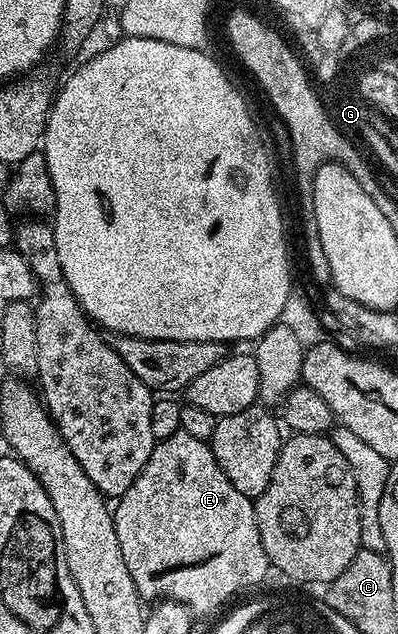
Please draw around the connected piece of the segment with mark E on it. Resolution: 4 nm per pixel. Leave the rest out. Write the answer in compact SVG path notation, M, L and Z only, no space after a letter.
M177 431L171 437L154 442L151 457L147 457L147 465L143 465L139 477L135 477L131 489L127 489L127 493L123 493L121 498L116 500L112 513L115 537L119 537L119 549L123 549L123 561L127 561L127 569L137 586L137 594L142 597L154 595L154 600L157 601L173 600L181 603L194 616L215 614L228 599L235 598L240 591L249 591L252 587L259 586L264 581L265 574L271 571L271 564L263 549L263 541L259 533L257 508L254 500L239 493L239 489L235 489L235 485L231 485L231 481L227 481L223 469L219 469L219 461L215 461L212 446L204 439L191 437L191 433L186 431Z

